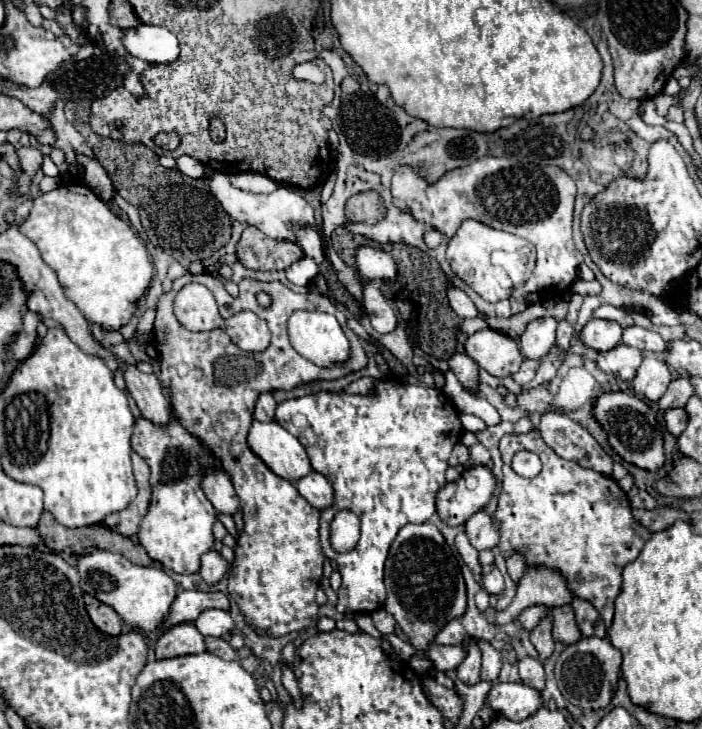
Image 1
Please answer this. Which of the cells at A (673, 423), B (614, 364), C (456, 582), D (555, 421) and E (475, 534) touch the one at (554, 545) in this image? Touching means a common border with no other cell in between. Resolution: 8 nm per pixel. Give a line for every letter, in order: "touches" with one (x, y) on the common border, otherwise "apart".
A: apart
B: apart
C: apart
D: touches (568, 459)
E: touches (496, 529)

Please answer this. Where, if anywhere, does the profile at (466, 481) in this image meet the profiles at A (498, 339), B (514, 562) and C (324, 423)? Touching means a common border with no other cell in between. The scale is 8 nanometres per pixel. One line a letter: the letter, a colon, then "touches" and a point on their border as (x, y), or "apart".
A: apart
B: apart
C: touches (437, 496)

